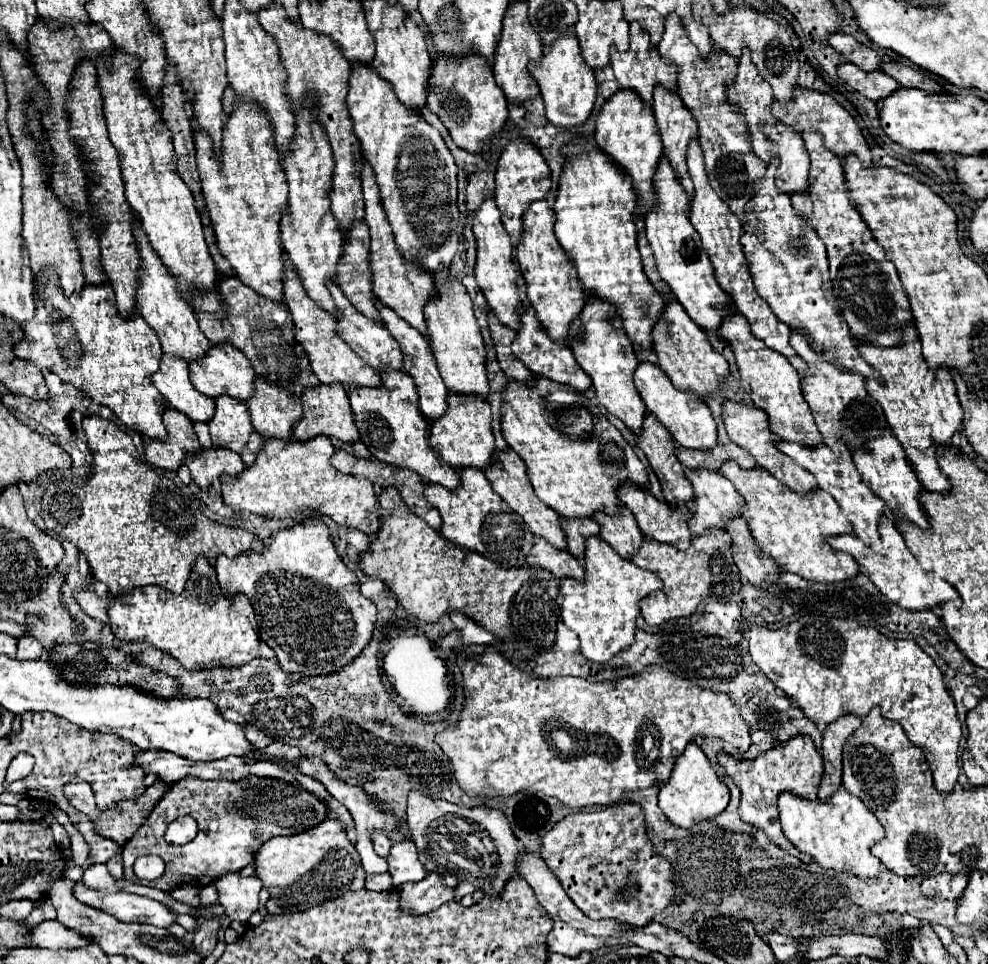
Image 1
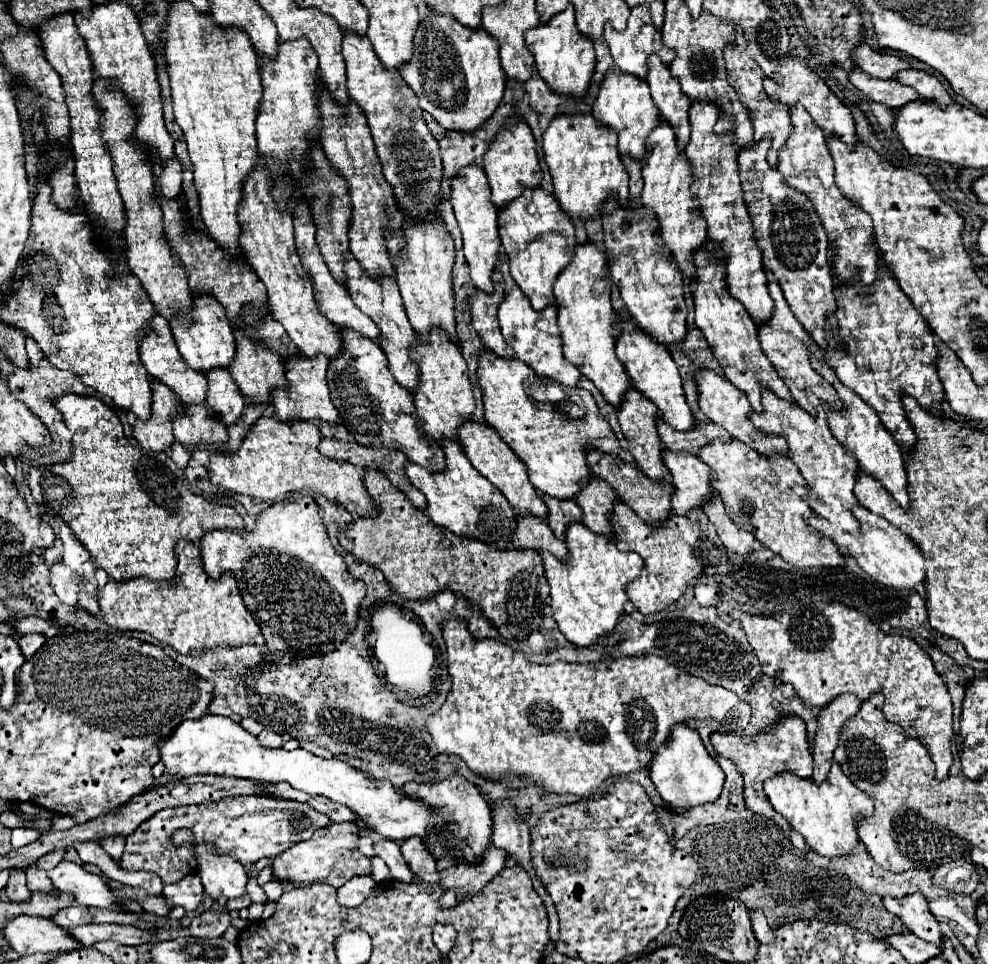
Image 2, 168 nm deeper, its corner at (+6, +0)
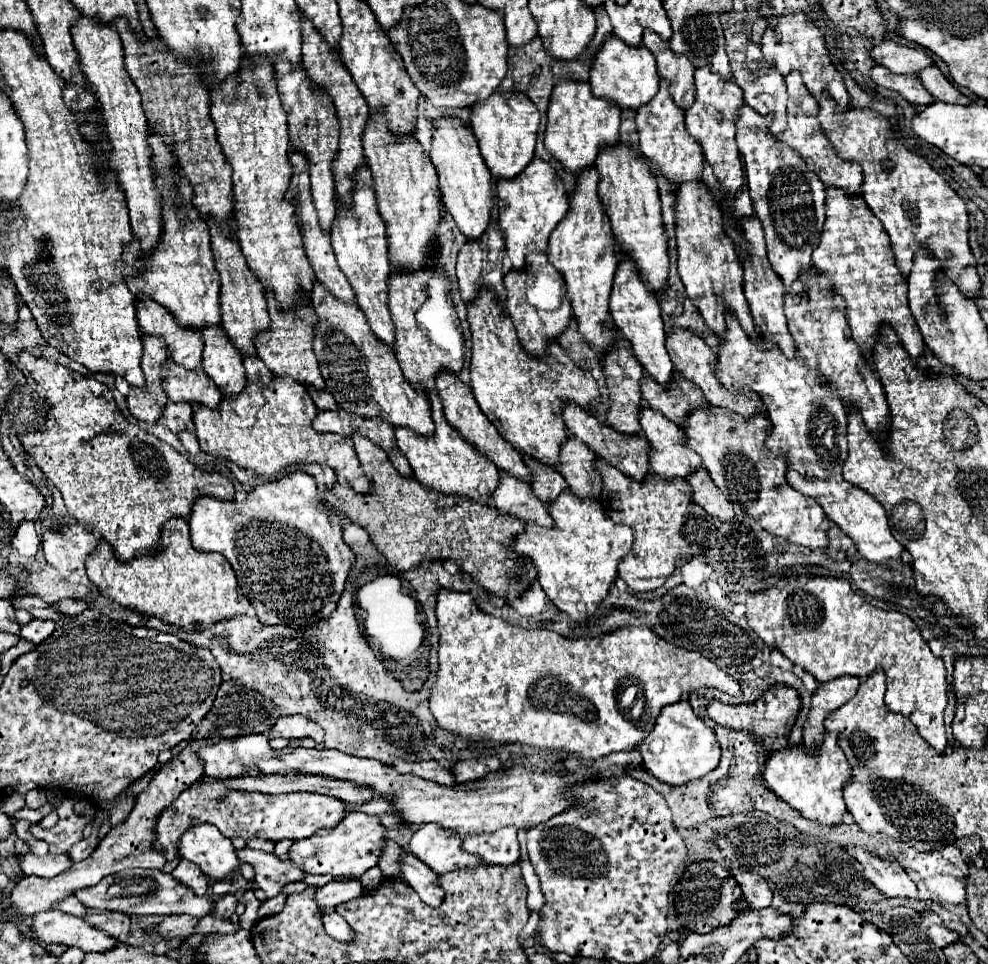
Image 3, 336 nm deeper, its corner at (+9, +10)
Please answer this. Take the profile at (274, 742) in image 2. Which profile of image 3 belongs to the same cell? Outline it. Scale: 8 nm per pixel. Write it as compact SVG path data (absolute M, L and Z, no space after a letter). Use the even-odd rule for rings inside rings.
M289 715L289 717L277 719L277 723L267 731L267 737L271 737L271 739L275 739L275 737L285 737L285 739L311 737L317 743L321 743L323 741L323 729L319 731L319 727L313 721L307 721L305 717Z

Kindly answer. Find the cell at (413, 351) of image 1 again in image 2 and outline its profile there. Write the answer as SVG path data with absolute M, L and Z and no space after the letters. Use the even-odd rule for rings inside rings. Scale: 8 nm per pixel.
M346 251L344 261L346 261L346 265L344 265L344 273L346 273L344 283L350 291L356 307L360 307L362 313L366 313L376 323L376 327L380 329L378 345L382 347L382 351L388 357L388 367L390 367L392 375L396 377L396 381L402 387L406 387L408 391L414 391L418 387L418 367L408 357L410 345L414 343L414 329L410 327L410 321L406 317L398 285L394 283L394 279L378 279L378 281L370 279L370 275L366 275L366 271L362 271L362 265L354 259L354 255L350 255L350 251Z

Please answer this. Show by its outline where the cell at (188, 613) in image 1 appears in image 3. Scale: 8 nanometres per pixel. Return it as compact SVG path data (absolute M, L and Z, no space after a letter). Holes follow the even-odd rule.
M179 517L163 525L161 541L153 555L135 557L127 563L117 561L113 549L101 539L91 557L87 557L87 575L103 597L117 601L125 609L177 625L187 633L211 629L215 623L241 617L249 609L249 601L237 589L237 577L229 561L219 553L195 551L189 541L189 525Z

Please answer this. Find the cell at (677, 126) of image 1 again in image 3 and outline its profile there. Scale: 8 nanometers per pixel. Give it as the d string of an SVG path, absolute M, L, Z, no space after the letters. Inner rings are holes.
M647 31L643 35L643 45L653 53L657 61L657 73L661 79L669 81L669 93L681 109L693 105L695 87L693 87L693 71L695 67L685 57L671 53L667 41L661 41L655 31Z

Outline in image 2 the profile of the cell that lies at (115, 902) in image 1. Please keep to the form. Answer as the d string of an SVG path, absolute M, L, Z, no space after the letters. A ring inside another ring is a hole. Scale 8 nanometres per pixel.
M60 861L58 867L48 871L48 879L60 891L74 893L76 901L86 907L120 909L114 901L114 893L104 885L100 875L88 873L72 861Z

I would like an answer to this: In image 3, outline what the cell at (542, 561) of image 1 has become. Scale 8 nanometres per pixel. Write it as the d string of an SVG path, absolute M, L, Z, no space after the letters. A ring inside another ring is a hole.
M501 471L499 489L495 489L495 507L499 513L511 515L525 523L533 521L547 529L551 529L551 525L555 525L547 507L535 497L535 493L531 493L531 485L527 485L525 481L519 481L503 471Z

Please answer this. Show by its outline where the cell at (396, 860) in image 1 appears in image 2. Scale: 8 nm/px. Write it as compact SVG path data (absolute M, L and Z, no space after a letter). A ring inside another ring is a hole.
M410 837L402 843L402 855L408 861L410 869L426 883L438 883L440 873L436 867L436 857L426 849L420 837Z

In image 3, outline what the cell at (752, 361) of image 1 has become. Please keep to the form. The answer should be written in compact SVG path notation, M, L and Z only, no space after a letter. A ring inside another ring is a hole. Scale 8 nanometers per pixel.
M701 181L699 185L681 185L679 187L679 197L675 199L675 225L677 225L677 251L679 251L679 277L687 289L687 297L691 303L699 309L699 313L705 319L705 327L711 329L717 339L725 337L727 331L727 313L733 313L739 319L739 325L743 331L751 337L751 341L759 341L759 333L753 325L749 305L743 295L743 265L741 259L735 251L735 243L723 233L723 217L719 209L715 209L715 199L707 191L705 183Z

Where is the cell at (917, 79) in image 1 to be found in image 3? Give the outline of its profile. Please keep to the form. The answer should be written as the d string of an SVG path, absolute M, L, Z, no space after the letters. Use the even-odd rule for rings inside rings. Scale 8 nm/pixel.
M929 65L925 69L921 69L917 73L919 81L923 83L923 87L937 99L937 101L943 101L943 103L969 103L969 99L965 95L961 95L949 81L947 77L939 71L939 67L935 65Z

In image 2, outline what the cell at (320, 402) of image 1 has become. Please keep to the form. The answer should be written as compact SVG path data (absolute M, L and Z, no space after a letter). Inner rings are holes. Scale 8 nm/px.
M294 355L294 359L284 359L284 375L286 375L286 391L274 391L274 411L280 421L288 419L310 419L310 421L328 421L336 423L338 411L330 399L328 383L326 383L326 369L330 359L324 355L316 355L314 359L306 359L304 355Z

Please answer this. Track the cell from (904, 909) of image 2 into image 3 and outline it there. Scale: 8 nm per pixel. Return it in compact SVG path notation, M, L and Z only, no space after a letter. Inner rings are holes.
M865 849L847 851L863 865L867 881L871 881L871 885L875 885L885 897L917 899L917 885L901 865L895 865L895 861L879 861L879 857L871 857Z

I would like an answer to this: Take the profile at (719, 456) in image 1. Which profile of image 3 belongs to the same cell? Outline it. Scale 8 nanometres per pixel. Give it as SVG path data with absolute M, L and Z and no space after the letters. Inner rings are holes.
M675 373L667 389L659 389L659 385L651 381L651 377L645 377L641 385L641 393L643 393L643 401L651 409L663 413L669 421L673 421L679 427L685 425L687 415L693 409L703 407L703 403L707 401L703 393L699 393L699 389L691 385L691 381L679 377L679 373Z

